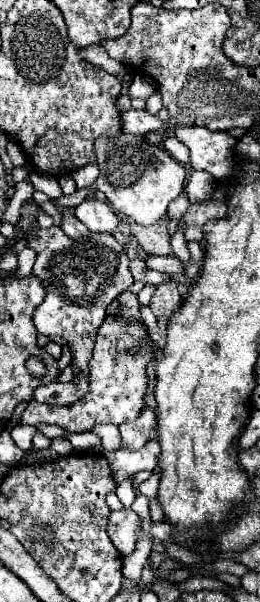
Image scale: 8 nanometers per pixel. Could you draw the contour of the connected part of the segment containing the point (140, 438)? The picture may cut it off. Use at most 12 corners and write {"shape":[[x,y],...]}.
{"shape":[[153,395],[135,421],[119,425],[129,451],[141,449],[153,439]]}

